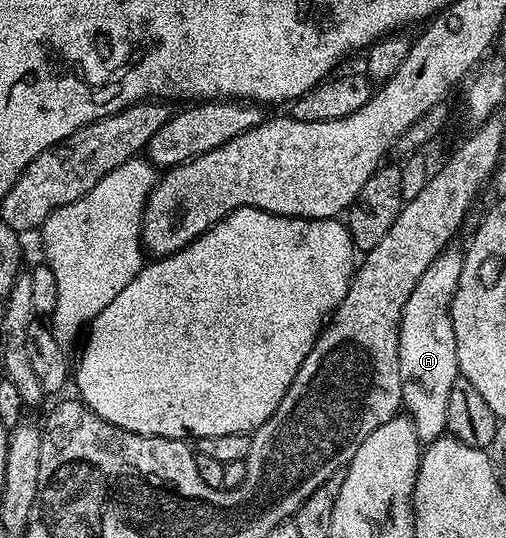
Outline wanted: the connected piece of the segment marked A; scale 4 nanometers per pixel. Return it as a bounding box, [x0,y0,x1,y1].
[399,248,464,444]

